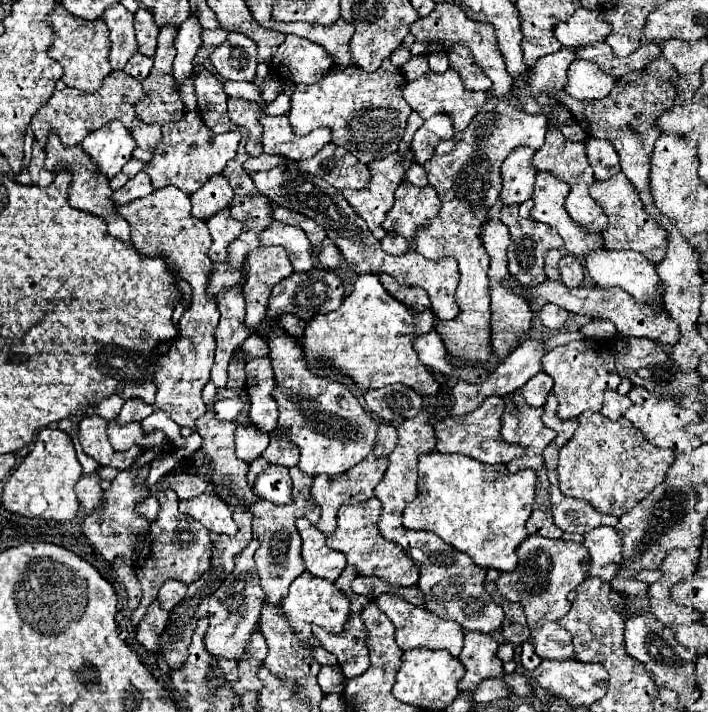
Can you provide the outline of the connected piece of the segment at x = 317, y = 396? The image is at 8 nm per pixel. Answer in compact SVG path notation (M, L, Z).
M280 326L266 328L266 332L268 332L268 346L270 346L274 378L276 378L276 390L272 394L276 394L276 402L278 402L278 410L280 410L278 428L286 428L286 430L290 428L290 440L300 448L298 468L310 476L340 474L340 472L352 468L354 464L362 462L376 448L376 440L378 440L376 432L380 428L380 422L362 408L360 400L350 392L350 388L346 384L312 374L306 368L300 344L296 340L288 338L288 334L284 334L284 330L280 330Z

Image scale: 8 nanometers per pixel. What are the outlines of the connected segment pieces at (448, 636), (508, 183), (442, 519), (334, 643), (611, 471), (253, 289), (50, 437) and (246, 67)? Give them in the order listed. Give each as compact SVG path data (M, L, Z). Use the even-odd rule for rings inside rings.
M380 594L378 598L374 598L374 602L396 626L396 642L402 650L414 650L414 648L442 650L442 648L446 648L452 656L460 654L462 638L464 638L464 630L460 628L460 624L456 624L452 620L440 620L438 616L430 614L426 608L412 606L410 602L406 602L404 598L400 598L396 594Z
M516 148L502 162L502 192L500 200L504 204L522 204L532 196L534 190L534 168L532 158L534 150Z
M430 452L430 454L426 454L426 456L420 456L420 460L418 460L418 496L416 496L416 500L410 502L408 508L404 510L404 514L402 514L402 524L404 524L406 528L412 528L412 530L430 530L430 532L438 534L446 544L454 546L454 548L460 550L460 552L466 552L466 554L474 560L474 564L478 564L478 566L482 566L482 568L494 568L494 570L500 570L500 572L512 572L512 570L516 568L516 564L518 564L516 546L528 536L524 524L526 524L526 520L528 520L530 514L532 514L534 494L536 494L536 474L534 474L532 470L522 470L522 472L518 472L518 474L512 474L512 472L508 472L508 468L502 466L502 464L486 466L486 464L482 464L482 462L478 462L478 460L472 460L470 456L464 456L464 454L440 454L440 452Z
M346 568L340 578L334 582L340 592L344 592L352 600L352 616L348 626L340 636L330 636L323 628L312 625L312 632L322 642L322 646L338 656L338 664L346 678L360 676L368 668L368 646L366 646L366 626L362 620L362 606L366 606L370 599L350 591L352 581L358 575L352 568Z
M584 412L578 420L578 430L560 450L558 462L558 482L566 496L582 498L600 512L620 516L664 480L674 458L672 450L652 446L626 418L608 420L600 412Z
M260 246L248 254L246 280L242 286L242 296L246 300L246 320L244 324L252 334L258 334L258 328L266 316L266 300L282 278L290 276L292 264L282 246Z
M42 428L32 444L32 450L24 456L20 466L12 470L4 484L2 504L8 512L28 518L46 518L68 522L76 516L80 502L74 494L74 484L82 476L82 466L76 460L72 440L60 428Z
M230 32L226 42L212 54L210 62L224 80L254 80L258 66L258 46L244 34Z

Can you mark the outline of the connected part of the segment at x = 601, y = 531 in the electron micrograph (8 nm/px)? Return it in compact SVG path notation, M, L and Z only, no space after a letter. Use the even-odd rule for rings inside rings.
M598 526L584 534L582 542L590 552L590 574L604 582L614 580L622 570L622 534L612 526Z

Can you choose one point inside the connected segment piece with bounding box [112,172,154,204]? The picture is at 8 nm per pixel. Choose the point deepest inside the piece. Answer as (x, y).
(140, 185)

